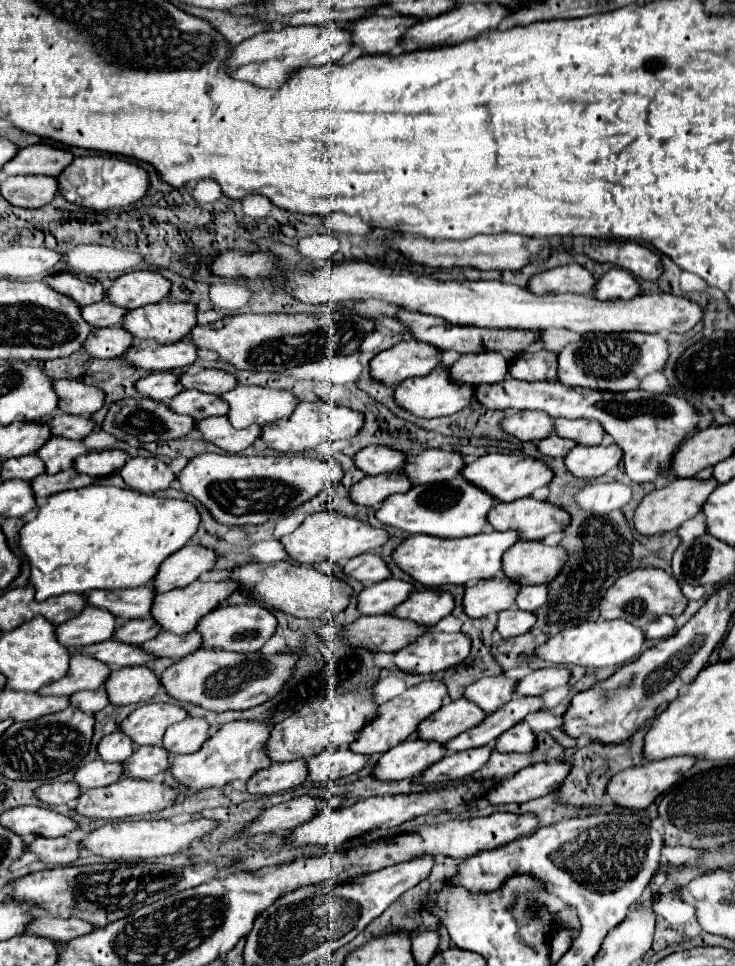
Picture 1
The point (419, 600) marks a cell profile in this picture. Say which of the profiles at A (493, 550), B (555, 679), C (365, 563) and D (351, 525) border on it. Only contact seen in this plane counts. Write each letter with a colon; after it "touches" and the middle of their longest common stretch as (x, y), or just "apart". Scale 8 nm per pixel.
A: touches (434, 588)
B: apart
C: apart
D: apart

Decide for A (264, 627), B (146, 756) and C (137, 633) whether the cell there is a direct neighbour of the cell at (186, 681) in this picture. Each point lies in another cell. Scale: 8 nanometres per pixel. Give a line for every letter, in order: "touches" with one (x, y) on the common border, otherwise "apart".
A: touches (228, 650)
B: apart
C: apart

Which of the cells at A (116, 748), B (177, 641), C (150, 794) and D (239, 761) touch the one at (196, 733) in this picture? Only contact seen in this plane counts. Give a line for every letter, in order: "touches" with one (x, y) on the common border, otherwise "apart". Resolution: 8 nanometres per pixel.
A: apart
B: apart
C: apart
D: touches (193, 751)

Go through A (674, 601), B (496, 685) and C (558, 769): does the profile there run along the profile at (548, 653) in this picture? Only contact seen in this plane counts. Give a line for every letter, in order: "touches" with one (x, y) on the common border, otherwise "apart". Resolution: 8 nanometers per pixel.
A: touches (623, 619)
B: apart
C: apart

